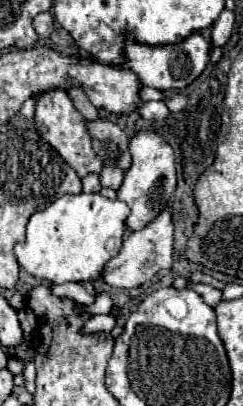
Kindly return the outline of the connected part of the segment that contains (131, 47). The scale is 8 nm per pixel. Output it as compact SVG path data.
M191 33L187 39L171 45L145 45L127 39L125 41L125 63L121 67L133 71L143 87L153 87L159 91L167 89L183 89L189 83L193 83L209 61L209 49L211 45L205 41L201 33Z

